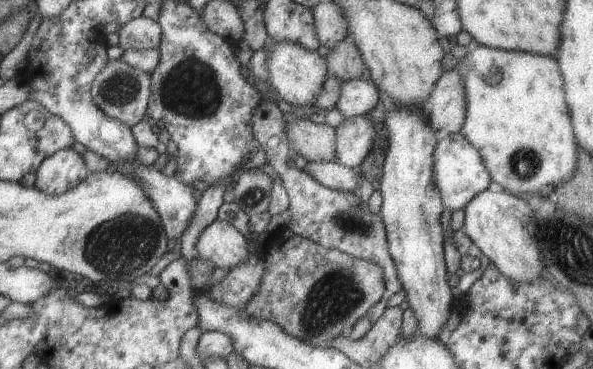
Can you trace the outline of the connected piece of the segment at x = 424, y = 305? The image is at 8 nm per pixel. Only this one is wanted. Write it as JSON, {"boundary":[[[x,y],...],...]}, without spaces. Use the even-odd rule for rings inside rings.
{"boundary":[[[394,103],[392,110],[385,113],[383,122],[388,135],[388,150],[384,158],[378,191],[381,195],[379,217],[384,225],[388,252],[394,263],[398,281],[406,294],[409,309],[412,309],[416,317],[417,331],[420,331],[422,337],[443,339],[446,333],[443,326],[452,311],[454,297],[450,294],[443,259],[444,231],[439,219],[443,206],[440,193],[434,183],[434,171],[432,171],[433,152],[439,136],[432,130],[427,113],[420,105],[404,107],[402,103],[400,105]]]}

